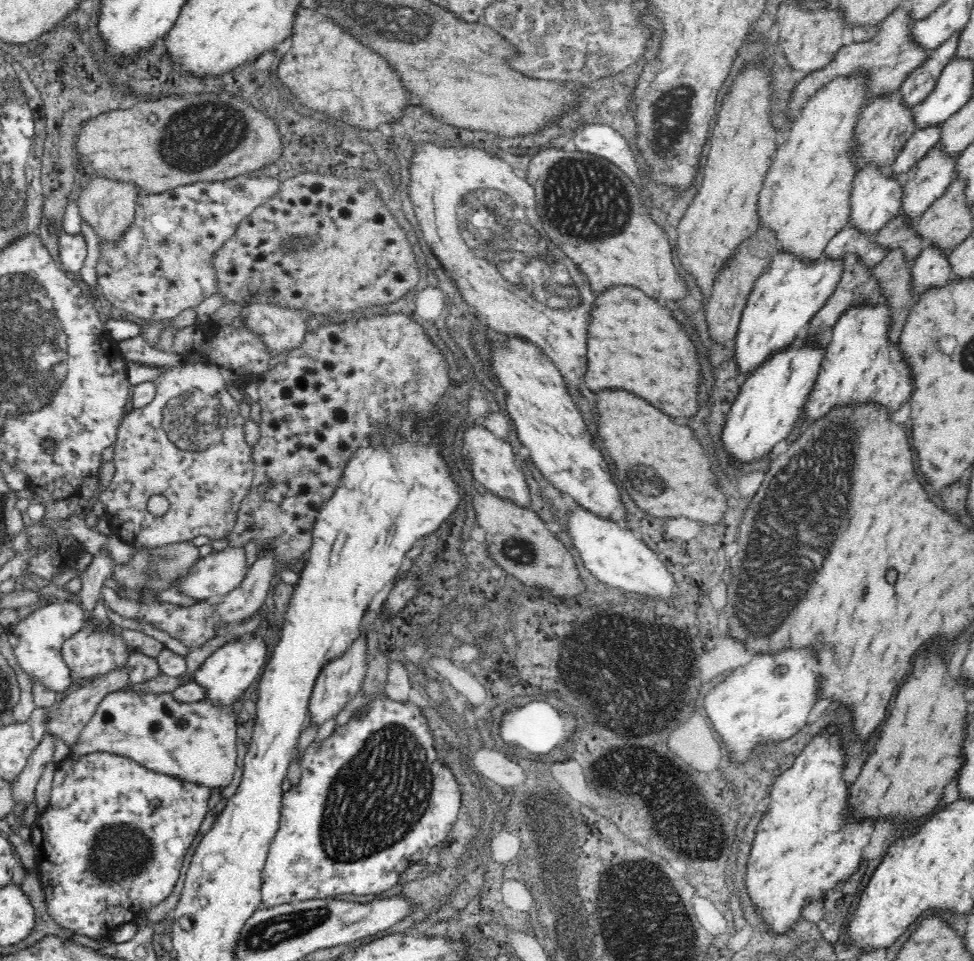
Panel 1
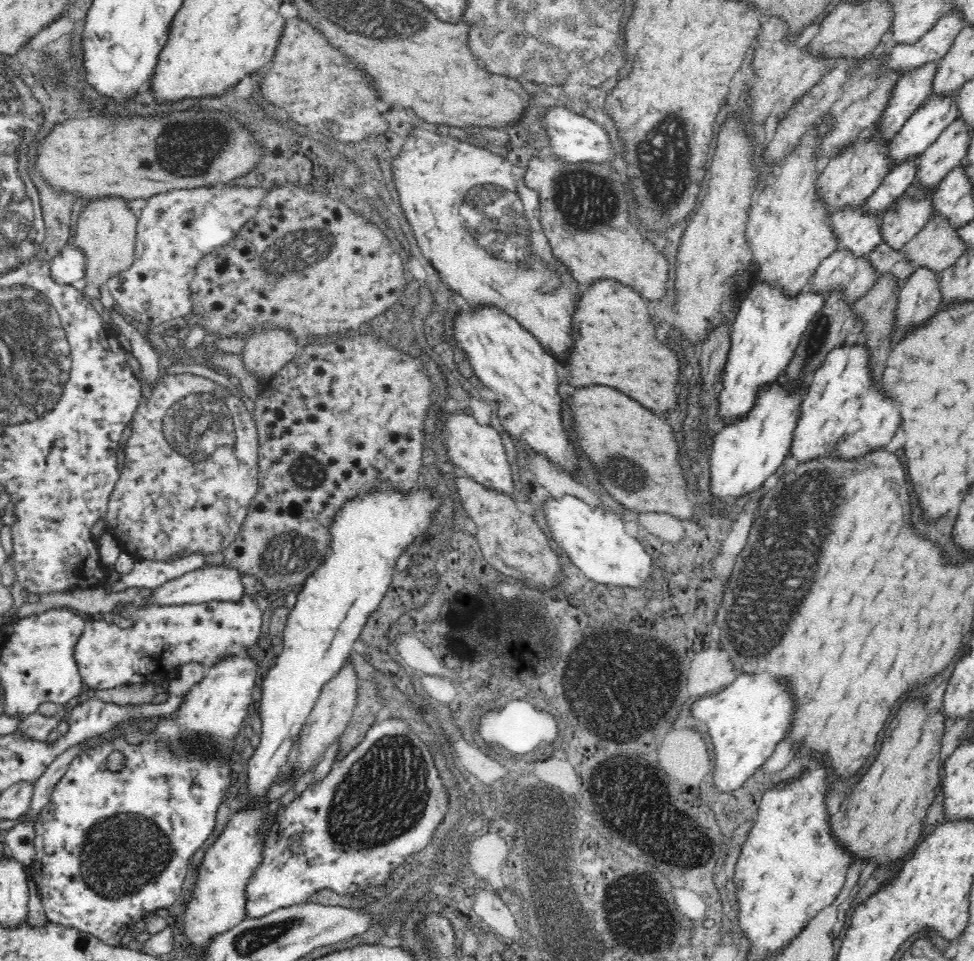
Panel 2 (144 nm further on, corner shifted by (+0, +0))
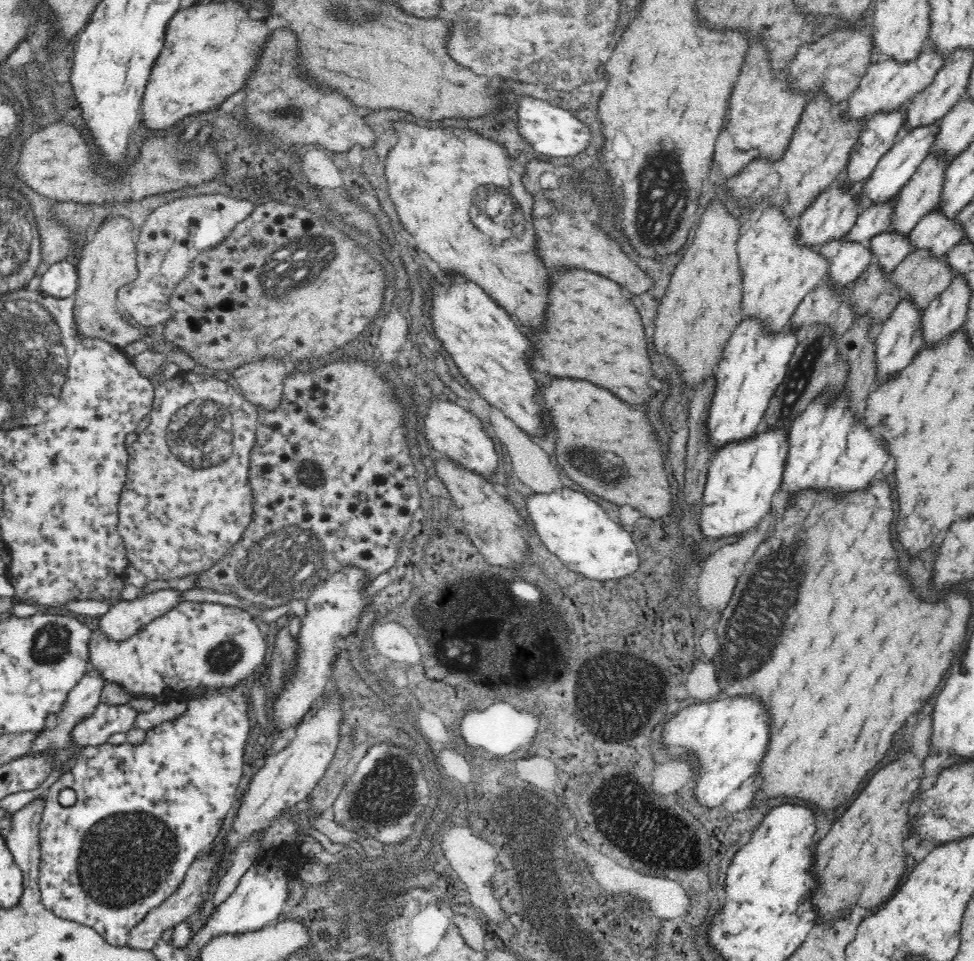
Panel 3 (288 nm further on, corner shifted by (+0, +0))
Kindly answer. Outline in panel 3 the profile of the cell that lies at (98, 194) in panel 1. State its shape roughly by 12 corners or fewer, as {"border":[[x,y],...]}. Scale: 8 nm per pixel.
{"border":[[134,220],[82,246],[76,324],[116,348],[142,340],[116,290],[138,278]]}

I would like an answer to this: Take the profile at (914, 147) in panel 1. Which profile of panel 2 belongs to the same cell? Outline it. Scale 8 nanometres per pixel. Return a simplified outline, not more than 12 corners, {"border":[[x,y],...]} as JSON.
{"border":[[920,156],[896,164],[868,198],[866,210],[886,212],[916,182]]}

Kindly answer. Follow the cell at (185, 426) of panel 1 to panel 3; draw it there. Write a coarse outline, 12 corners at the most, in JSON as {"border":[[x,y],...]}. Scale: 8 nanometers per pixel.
{"border":[[212,374],[154,388],[116,532],[150,582],[252,522],[258,406]]}

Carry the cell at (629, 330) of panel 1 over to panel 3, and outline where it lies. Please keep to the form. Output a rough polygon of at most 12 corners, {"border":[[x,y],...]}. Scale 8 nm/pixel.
{"border":[[554,272],[536,370],[654,396],[646,334],[616,282]]}

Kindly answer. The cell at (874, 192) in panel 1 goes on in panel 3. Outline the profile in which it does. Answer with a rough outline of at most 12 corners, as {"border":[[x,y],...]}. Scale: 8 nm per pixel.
{"border":[[844,236],[820,244],[836,282],[856,278],[876,262],[868,242]]}

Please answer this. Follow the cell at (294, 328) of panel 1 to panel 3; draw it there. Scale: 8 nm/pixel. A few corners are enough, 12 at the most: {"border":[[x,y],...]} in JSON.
{"border":[[260,356],[230,372],[252,404],[278,406],[284,392],[282,356]]}

